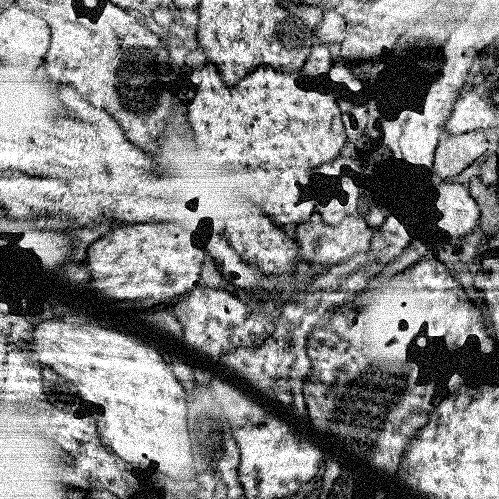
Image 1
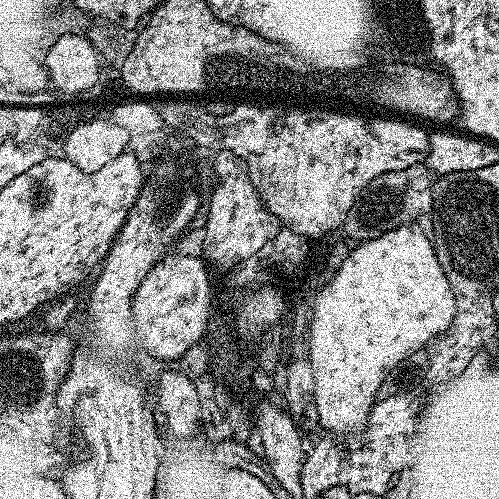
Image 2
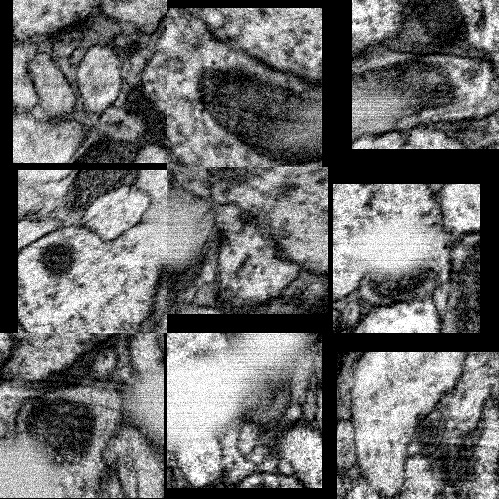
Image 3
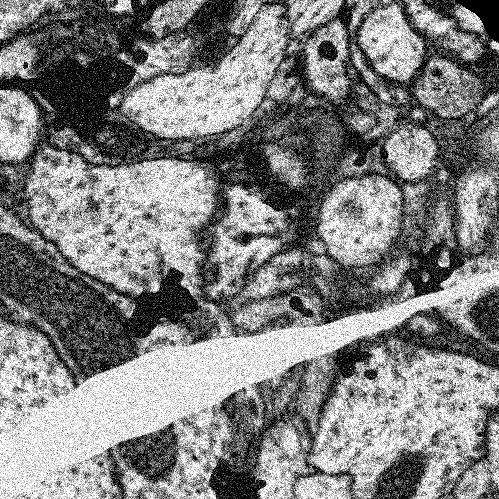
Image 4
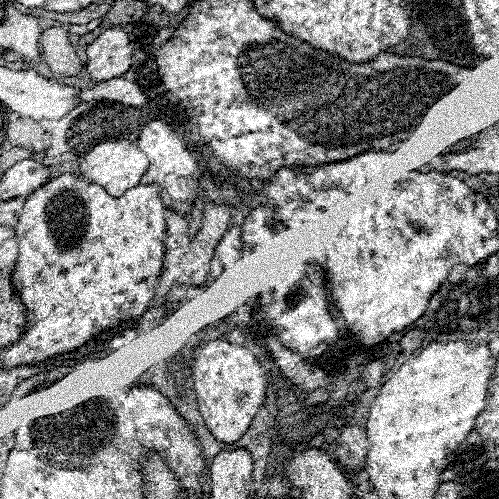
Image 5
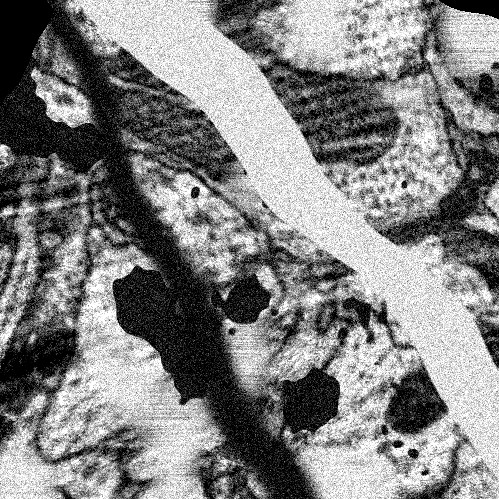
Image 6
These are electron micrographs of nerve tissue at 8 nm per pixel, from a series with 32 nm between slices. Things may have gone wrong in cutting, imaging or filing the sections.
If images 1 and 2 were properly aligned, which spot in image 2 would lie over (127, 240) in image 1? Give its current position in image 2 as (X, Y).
(153, 335)

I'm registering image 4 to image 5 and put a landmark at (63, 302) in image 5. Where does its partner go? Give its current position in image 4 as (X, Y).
(454, 404)

